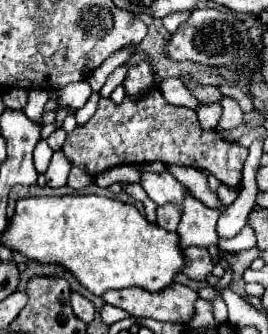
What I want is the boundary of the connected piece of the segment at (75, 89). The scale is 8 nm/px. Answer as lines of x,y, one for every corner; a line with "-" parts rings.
77,81
61,87
59,95
59,107
71,107
71,109
81,109
91,95
91,87
87,81

